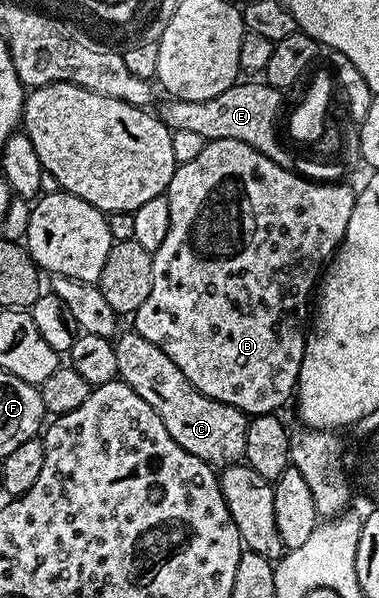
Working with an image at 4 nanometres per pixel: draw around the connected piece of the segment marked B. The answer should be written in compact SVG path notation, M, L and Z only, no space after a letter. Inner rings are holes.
M205 141L202 153L196 159L177 165L168 185L166 197L170 204L170 232L166 232L166 240L162 240L162 248L158 248L153 253L154 284L150 284L150 296L146 296L142 308L138 308L135 312L136 333L150 340L150 344L158 344L158 348L162 348L162 352L166 352L166 356L170 356L170 360L174 360L174 364L182 368L182 376L186 376L186 380L190 380L190 384L194 384L194 388L198 388L198 392L205 394L207 398L213 398L222 404L237 406L242 413L249 416L275 414L281 409L279 406L284 406L287 402L289 405L300 381L306 319L310 314L310 299L313 297L314 287L326 263L335 255L336 247L344 239L346 224L350 224L350 212L354 212L357 191L340 185L336 182L301 178L299 174L293 174L291 170L274 164L274 160L250 148L250 144L245 142Z

